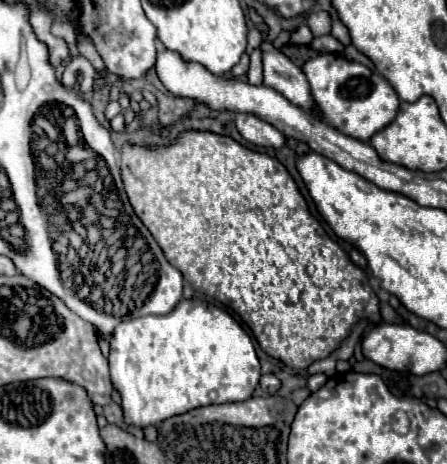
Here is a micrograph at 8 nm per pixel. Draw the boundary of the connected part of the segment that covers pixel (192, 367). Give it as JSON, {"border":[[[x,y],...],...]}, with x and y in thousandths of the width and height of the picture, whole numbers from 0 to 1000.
{"border":[[[407,644],[376,679],[327,679],[300,692],[273,692],[251,718],[242,782],[251,795],[251,830],[273,860],[277,907],[309,925],[421,890],[425,881],[546,864],[582,821],[582,782],[564,731],[510,670],[461,644]]]}

